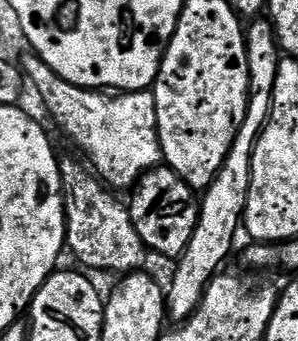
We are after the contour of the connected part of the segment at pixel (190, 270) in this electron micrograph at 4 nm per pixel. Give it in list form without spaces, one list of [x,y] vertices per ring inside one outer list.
[[[259,17],[245,28],[246,52],[248,53],[248,73],[250,74],[250,96],[248,109],[236,137],[232,141],[232,149],[228,157],[220,165],[210,186],[200,195],[198,224],[192,233],[192,241],[188,241],[188,249],[178,256],[173,264],[174,276],[170,279],[170,287],[166,291],[166,313],[169,322],[181,325],[192,318],[196,309],[206,296],[206,290],[214,276],[223,270],[222,262],[230,255],[234,247],[234,238],[244,223],[246,202],[252,185],[252,157],[258,144],[258,138],[270,119],[270,106],[274,100],[276,73],[280,62],[280,44],[278,34],[274,32],[274,24],[269,18]]]

